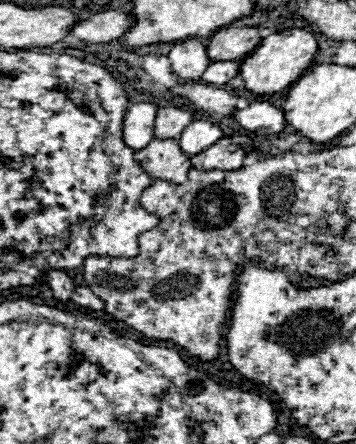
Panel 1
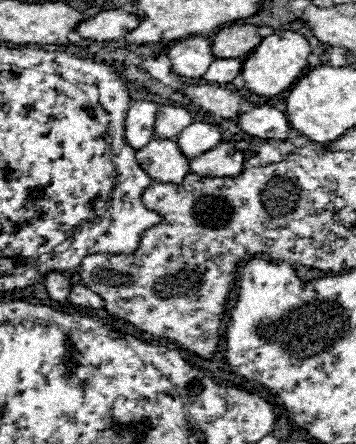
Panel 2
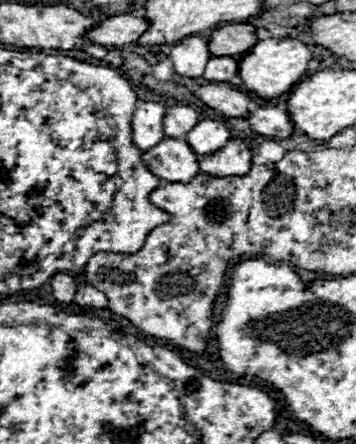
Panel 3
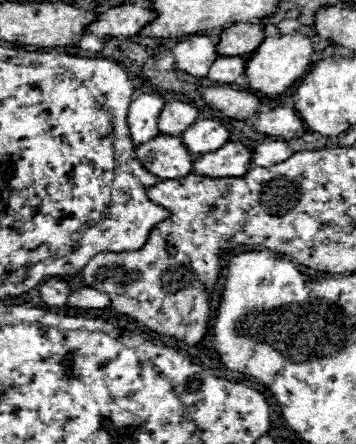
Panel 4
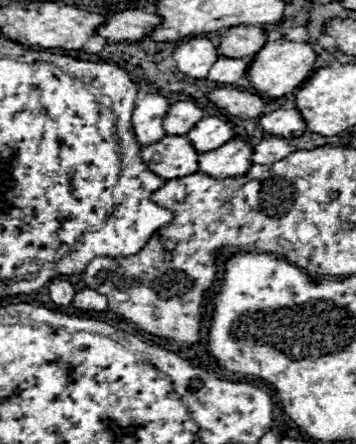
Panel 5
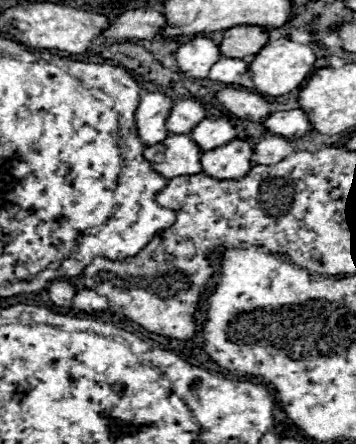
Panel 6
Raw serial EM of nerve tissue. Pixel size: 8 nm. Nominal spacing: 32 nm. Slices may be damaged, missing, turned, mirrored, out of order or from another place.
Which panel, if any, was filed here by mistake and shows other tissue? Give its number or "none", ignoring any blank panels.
none

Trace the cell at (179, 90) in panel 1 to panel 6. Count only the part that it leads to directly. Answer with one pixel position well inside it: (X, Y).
(243, 105)

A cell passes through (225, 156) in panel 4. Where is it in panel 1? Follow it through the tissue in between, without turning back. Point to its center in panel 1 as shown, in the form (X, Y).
(226, 155)

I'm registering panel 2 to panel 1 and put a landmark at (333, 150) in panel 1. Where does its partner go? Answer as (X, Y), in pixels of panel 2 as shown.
(337, 151)

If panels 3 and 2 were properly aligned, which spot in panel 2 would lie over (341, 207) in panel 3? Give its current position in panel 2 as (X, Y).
(345, 208)

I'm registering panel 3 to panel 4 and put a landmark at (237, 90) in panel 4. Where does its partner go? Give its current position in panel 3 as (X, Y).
(234, 89)

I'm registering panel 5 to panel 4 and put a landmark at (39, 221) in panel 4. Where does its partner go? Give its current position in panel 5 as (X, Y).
(42, 221)

